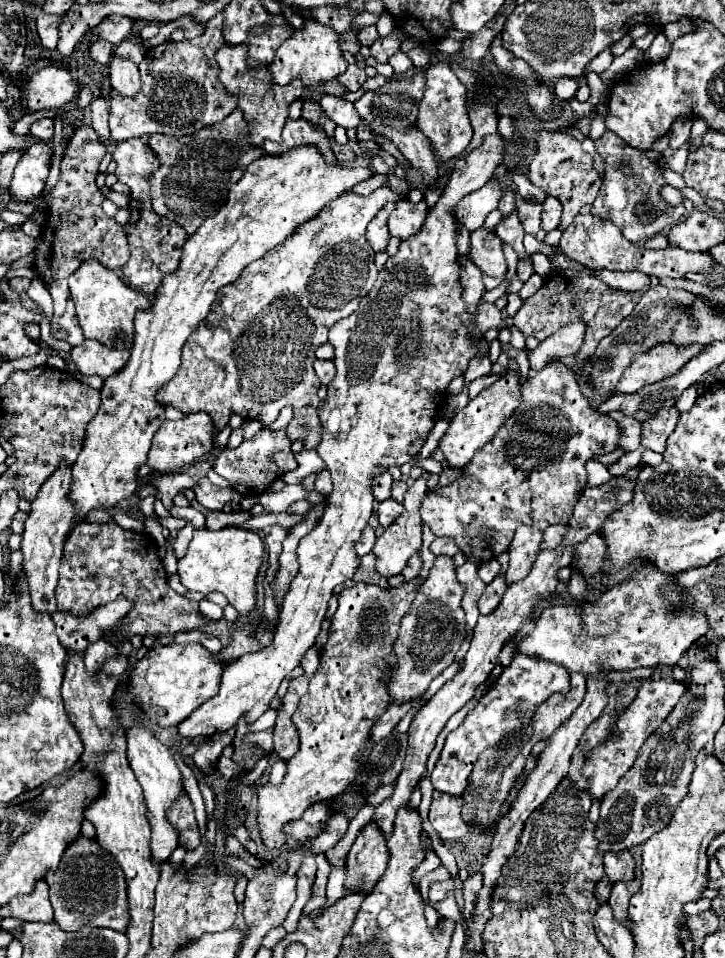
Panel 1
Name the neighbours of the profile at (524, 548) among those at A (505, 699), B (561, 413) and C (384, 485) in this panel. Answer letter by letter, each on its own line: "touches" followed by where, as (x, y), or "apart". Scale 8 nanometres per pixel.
A: apart
B: touches (521, 525)
C: apart

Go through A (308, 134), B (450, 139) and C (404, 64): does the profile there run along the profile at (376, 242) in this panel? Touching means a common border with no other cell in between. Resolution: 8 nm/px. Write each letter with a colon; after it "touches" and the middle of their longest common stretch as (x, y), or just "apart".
A: apart
B: apart
C: apart

